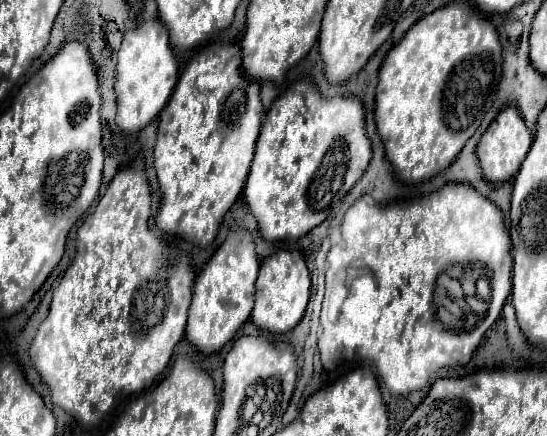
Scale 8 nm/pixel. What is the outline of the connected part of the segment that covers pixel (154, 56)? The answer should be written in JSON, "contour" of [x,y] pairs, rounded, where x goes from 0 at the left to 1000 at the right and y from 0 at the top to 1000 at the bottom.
{"contour":[[[294,46],[261,50],[261,60],[232,73],[225,83],[225,101],[214,133],[214,266],[210,284],[225,307],[258,303],[276,275],[291,266],[291,257],[309,234],[309,220],[324,193],[327,156],[320,142],[320,124],[309,101],[305,64]]]}

